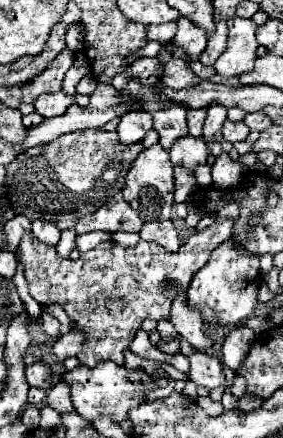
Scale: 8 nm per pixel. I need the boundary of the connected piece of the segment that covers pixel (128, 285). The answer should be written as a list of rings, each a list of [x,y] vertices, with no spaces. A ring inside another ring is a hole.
[[[233,219],[215,221],[205,231],[193,233],[175,253],[147,241],[139,241],[133,247],[103,241],[95,249],[81,253],[77,261],[59,257],[55,247],[27,233],[19,243],[19,257],[25,265],[31,297],[41,305],[61,305],[77,325],[75,331],[83,333],[85,343],[77,355],[79,361],[87,367],[95,367],[101,361],[115,361],[125,367],[125,351],[141,329],[141,323],[145,319],[171,319],[171,299],[165,297],[163,285],[175,285],[187,295],[191,277],[209,261],[213,249],[231,237],[231,231]]]

